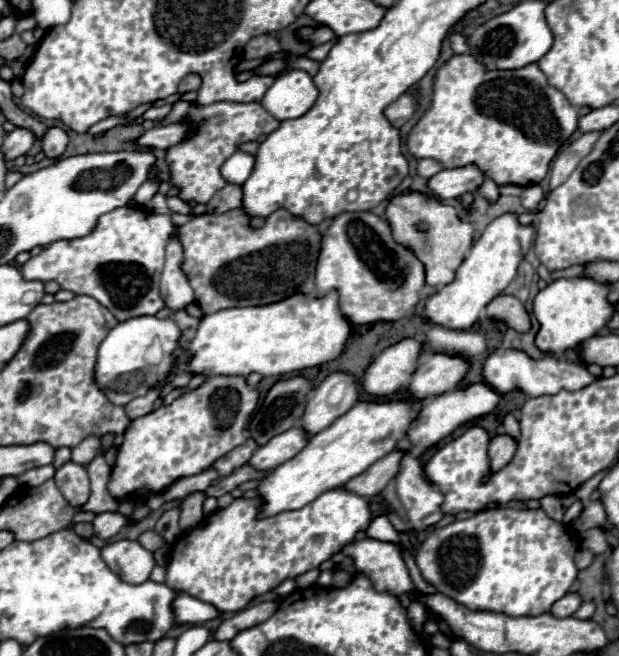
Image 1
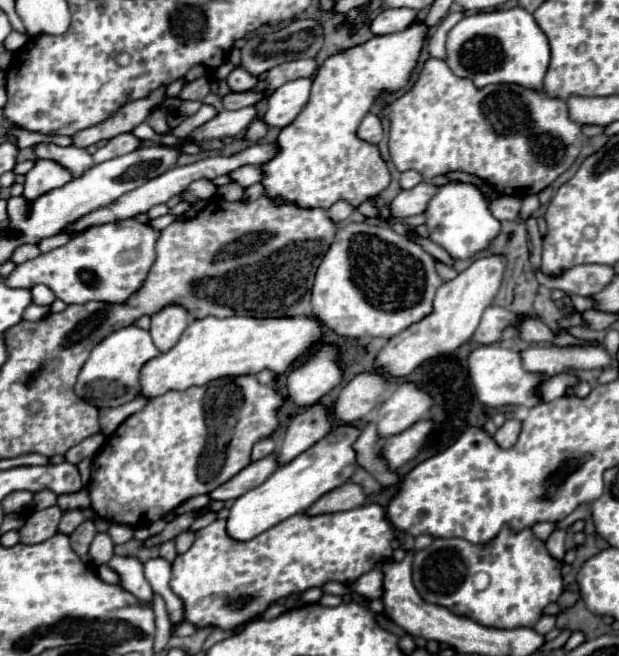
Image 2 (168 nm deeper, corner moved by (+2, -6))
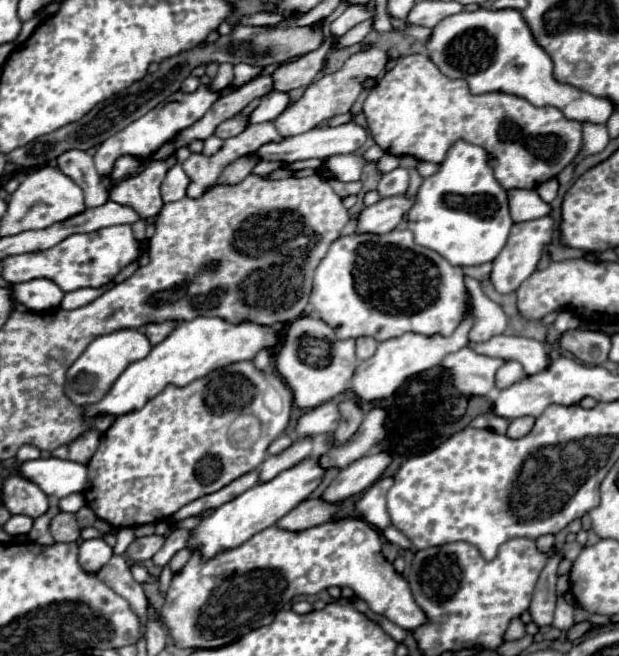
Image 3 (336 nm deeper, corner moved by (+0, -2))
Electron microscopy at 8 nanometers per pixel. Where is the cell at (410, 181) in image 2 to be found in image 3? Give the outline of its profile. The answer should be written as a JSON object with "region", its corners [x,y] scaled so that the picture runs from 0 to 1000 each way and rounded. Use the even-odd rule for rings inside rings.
{"region":[[[640,256],[627,265],[620,265],[611,277],[611,296],[614,302],[627,302],[627,299],[646,299],[646,296],[656,296],[659,290],[659,280],[662,280],[662,268],[659,268],[659,259],[653,256]]]}

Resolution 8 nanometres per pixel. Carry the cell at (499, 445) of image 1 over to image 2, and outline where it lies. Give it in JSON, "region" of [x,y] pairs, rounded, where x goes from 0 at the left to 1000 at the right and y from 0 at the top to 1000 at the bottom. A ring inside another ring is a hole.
{"region":[[[821,640],[811,652],[801,655],[798,671],[801,671],[801,677],[805,677],[808,683],[817,686],[817,683],[824,683],[824,680],[834,677],[837,662],[840,662],[840,643],[837,643],[837,640]]]}

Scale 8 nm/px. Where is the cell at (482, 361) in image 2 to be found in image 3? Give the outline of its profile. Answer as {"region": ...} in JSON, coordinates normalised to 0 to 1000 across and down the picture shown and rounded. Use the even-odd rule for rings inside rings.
{"region":[[[746,530],[724,540],[714,549],[714,564],[727,570],[727,585],[753,604],[785,604],[798,595],[798,570],[814,555],[808,546],[792,546],[769,540],[759,530]]]}

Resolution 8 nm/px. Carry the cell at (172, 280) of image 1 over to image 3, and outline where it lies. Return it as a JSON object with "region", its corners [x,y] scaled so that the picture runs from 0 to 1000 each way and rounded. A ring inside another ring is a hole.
{"region":[[[262,491],[262,494],[239,494],[236,497],[236,515],[242,515],[242,524],[246,527],[252,527],[252,524],[258,524],[278,503],[281,503],[281,497],[284,497],[284,491]]]}

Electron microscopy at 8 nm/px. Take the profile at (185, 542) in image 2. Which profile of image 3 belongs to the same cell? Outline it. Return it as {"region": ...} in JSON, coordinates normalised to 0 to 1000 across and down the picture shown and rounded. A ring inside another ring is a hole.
{"region":[[[304,835],[291,838],[291,841],[275,854],[275,869],[278,869],[278,875],[288,875],[288,869],[294,869],[294,863],[297,863],[304,854],[307,854],[307,838],[304,838]]]}

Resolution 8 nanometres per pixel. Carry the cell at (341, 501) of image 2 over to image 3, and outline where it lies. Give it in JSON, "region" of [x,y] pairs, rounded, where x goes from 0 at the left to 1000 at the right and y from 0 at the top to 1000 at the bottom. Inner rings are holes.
{"region":[[[491,762],[475,777],[468,777],[459,790],[452,790],[446,802],[465,811],[488,811],[530,796],[543,777],[546,777],[543,768],[527,768],[520,762]]]}

